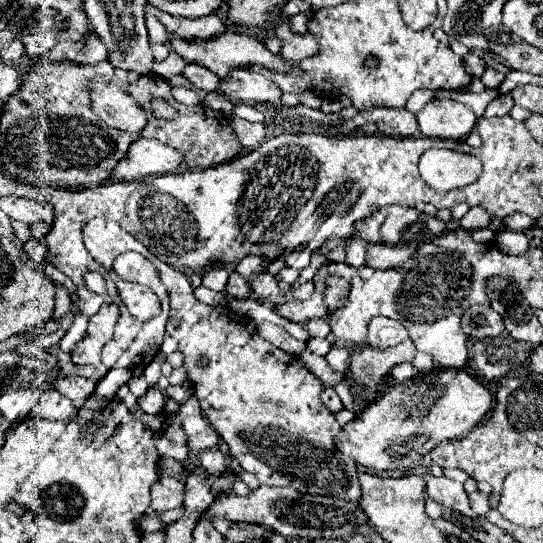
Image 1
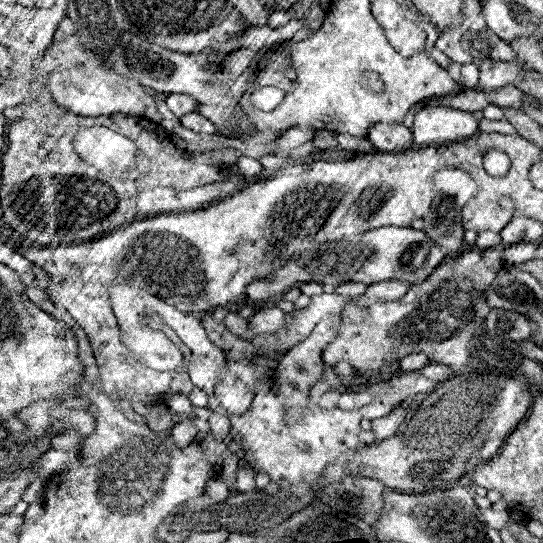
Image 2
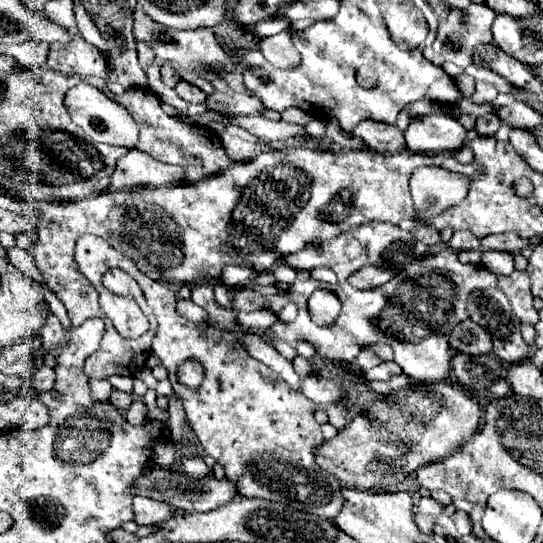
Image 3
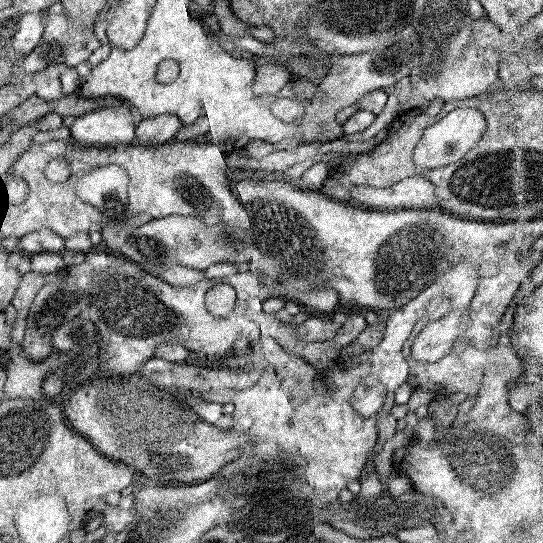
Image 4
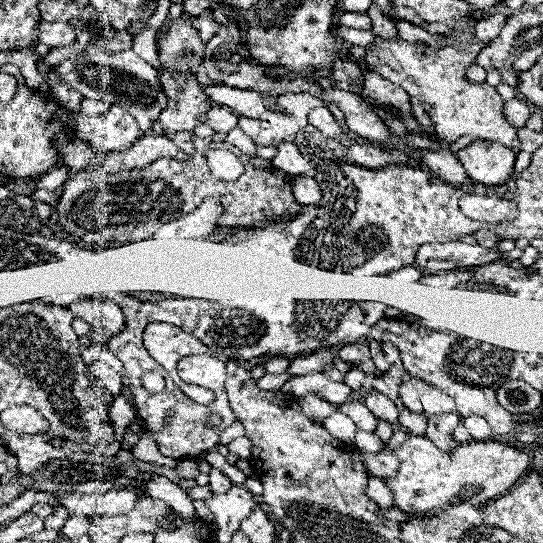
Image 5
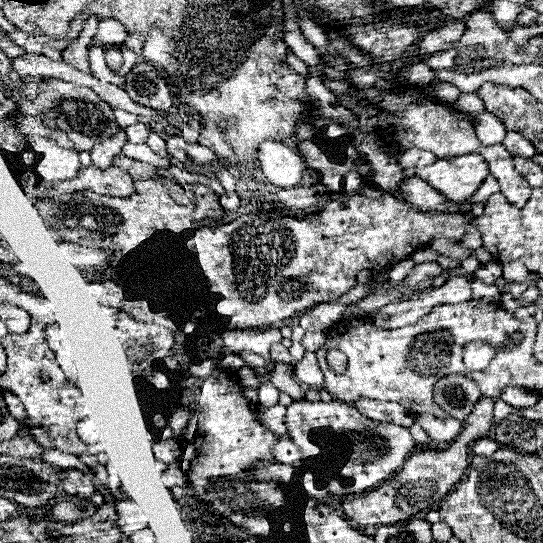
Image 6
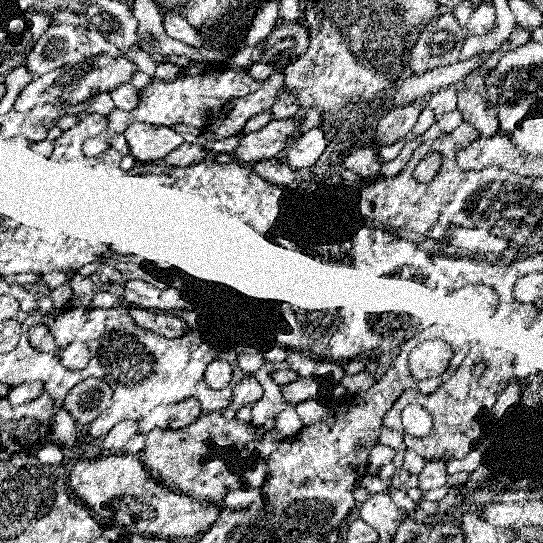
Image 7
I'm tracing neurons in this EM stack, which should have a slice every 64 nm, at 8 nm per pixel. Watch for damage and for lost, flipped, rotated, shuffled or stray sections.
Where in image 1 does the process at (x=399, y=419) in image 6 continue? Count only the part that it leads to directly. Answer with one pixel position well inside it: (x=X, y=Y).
(x=383, y=333)

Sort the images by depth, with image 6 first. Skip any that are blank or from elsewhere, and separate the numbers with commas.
6, 7, 5, 1, 3, 4, 2

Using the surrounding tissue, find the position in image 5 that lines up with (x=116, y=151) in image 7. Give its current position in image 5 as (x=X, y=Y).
(x=524, y=177)

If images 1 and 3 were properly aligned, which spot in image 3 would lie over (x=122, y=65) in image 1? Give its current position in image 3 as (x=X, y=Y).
(x=113, y=79)

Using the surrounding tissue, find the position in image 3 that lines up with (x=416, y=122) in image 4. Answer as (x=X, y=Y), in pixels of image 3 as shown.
(x=132, y=97)

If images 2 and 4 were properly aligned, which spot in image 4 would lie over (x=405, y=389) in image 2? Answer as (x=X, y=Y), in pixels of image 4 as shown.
(x=184, y=379)

